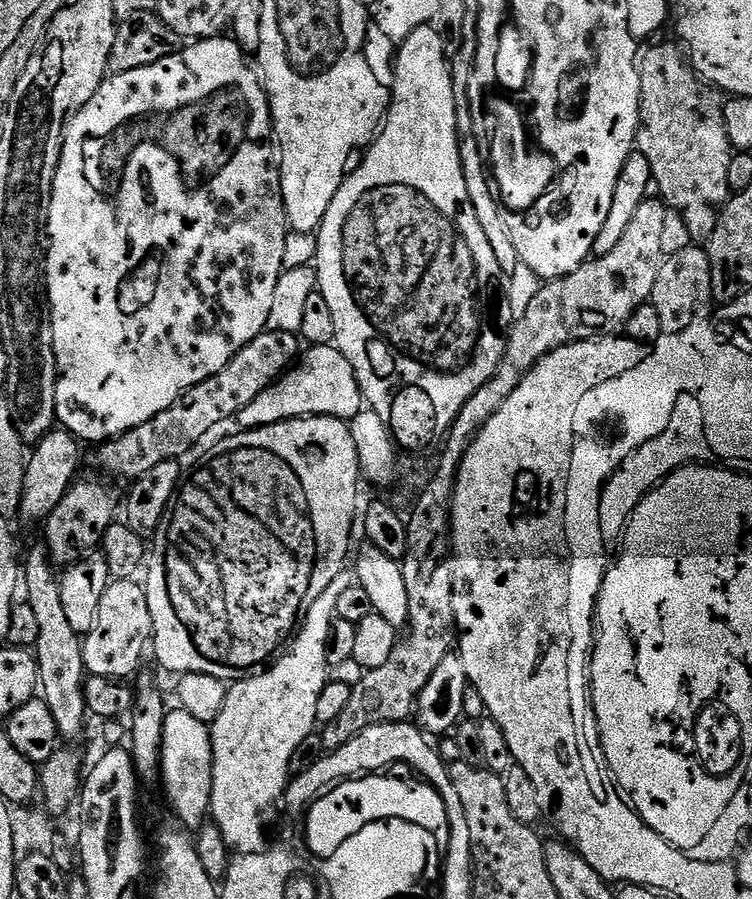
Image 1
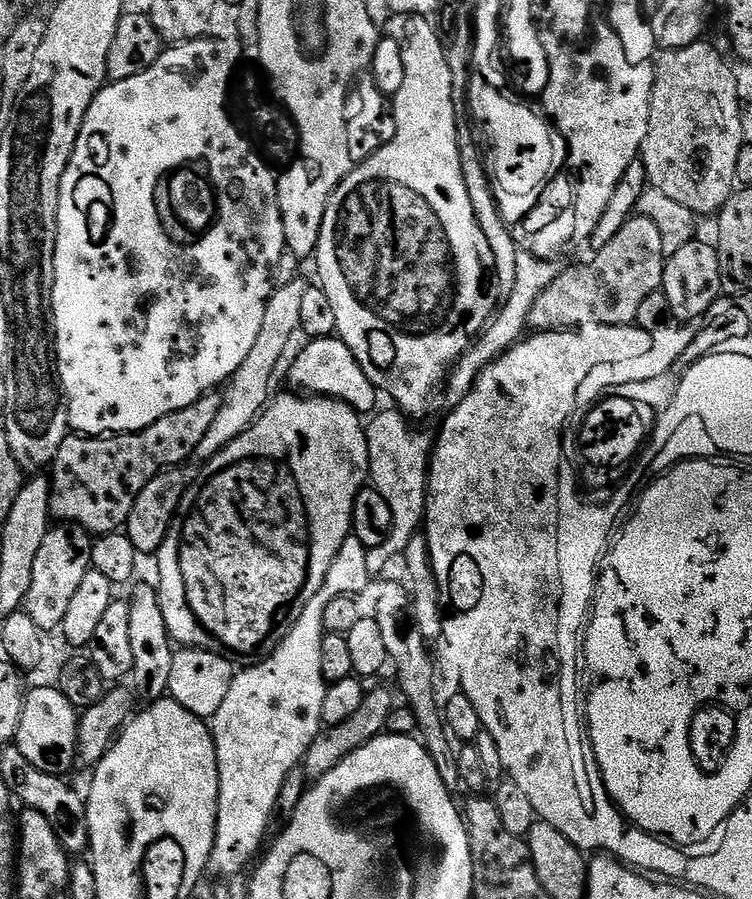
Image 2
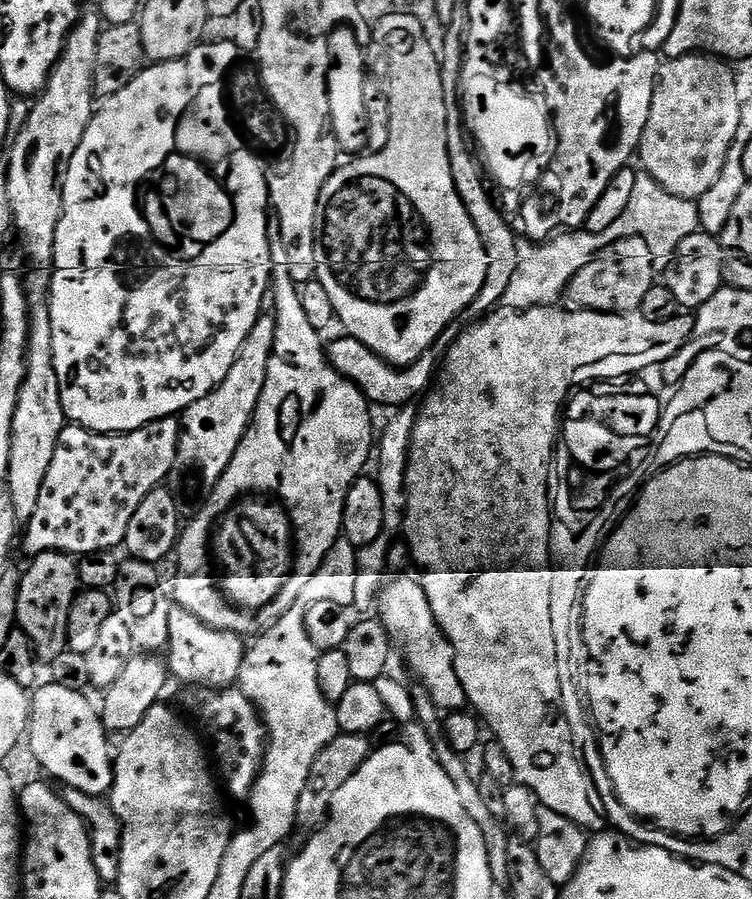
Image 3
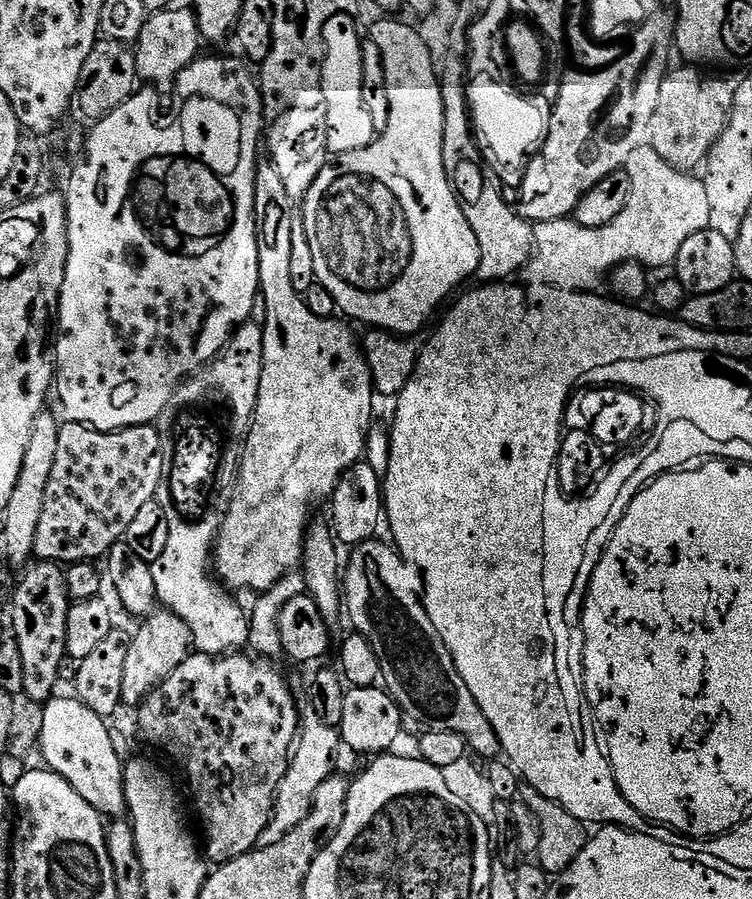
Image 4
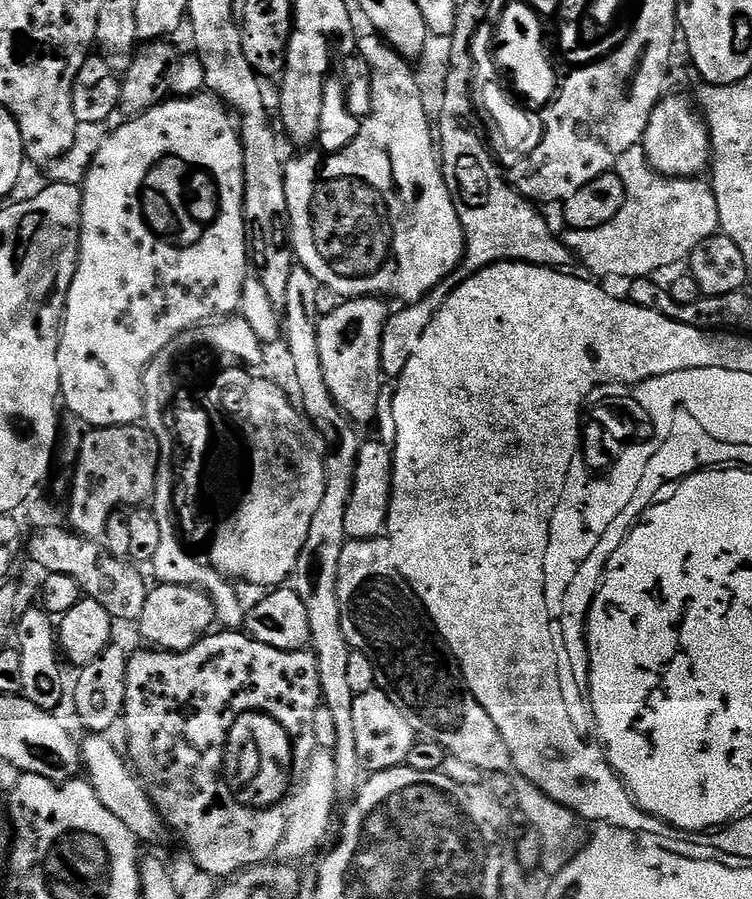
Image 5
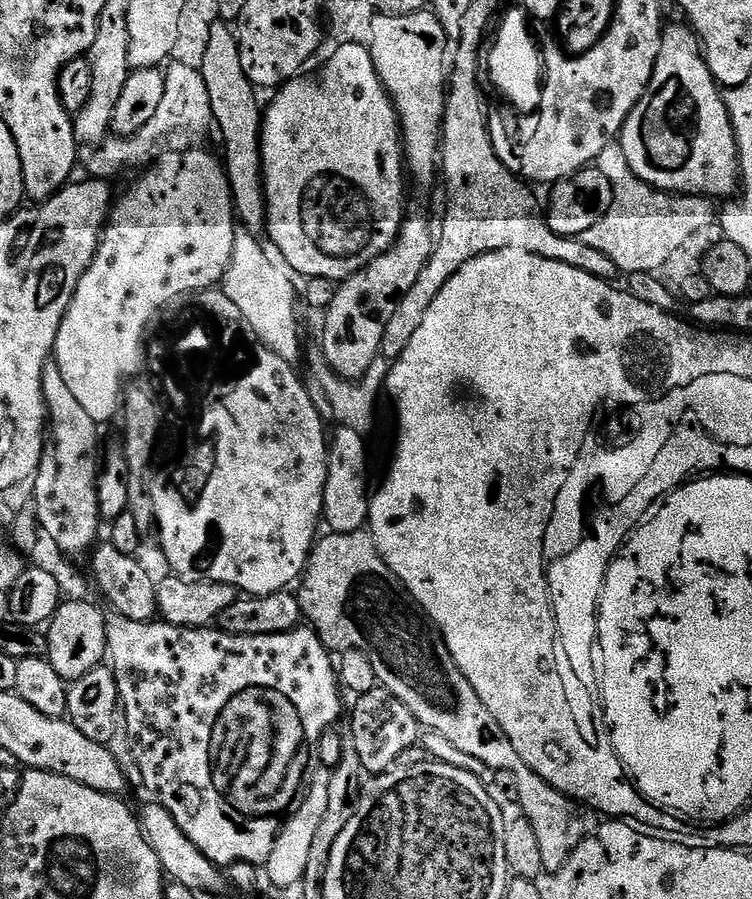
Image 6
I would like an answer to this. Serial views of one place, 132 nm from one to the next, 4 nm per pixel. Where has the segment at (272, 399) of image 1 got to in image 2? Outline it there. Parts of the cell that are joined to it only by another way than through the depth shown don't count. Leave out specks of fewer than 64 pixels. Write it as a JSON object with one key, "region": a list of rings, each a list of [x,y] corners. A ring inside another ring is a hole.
{"region":[[[335,335],[323,336],[320,340],[309,339],[307,343],[293,358],[292,369],[288,372],[289,382],[296,387],[293,389],[327,396],[329,400],[341,400],[361,414],[375,413],[378,408],[378,389],[370,382],[370,378],[366,378],[362,366],[358,366],[358,358],[354,358],[350,346],[343,344]]]}

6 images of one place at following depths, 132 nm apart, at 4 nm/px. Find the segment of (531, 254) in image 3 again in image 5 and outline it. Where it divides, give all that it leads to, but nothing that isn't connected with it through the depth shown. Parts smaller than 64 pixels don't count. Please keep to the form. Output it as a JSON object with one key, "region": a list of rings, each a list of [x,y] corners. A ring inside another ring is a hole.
{"region":[[[643,143],[630,146],[618,158],[614,171],[622,178],[626,190],[622,210],[602,226],[590,230],[573,228],[562,236],[573,257],[581,260],[593,272],[593,277],[651,277],[651,272],[672,268],[679,260],[687,261],[700,243],[717,235],[720,219],[711,183],[656,171],[646,158]]]}

